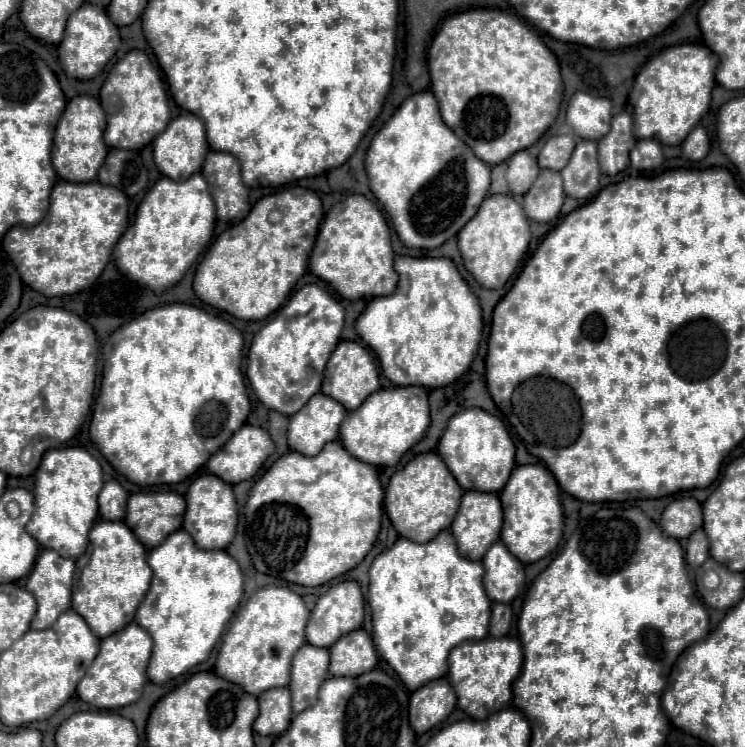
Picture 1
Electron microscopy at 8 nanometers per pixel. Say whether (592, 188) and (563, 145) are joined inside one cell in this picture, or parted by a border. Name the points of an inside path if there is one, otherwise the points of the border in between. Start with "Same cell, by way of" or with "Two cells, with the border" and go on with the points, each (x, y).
Two cells, with the border (560, 171), (562, 171), (568, 165), (568, 162), (570, 161), (573, 151), (576, 147), (577, 138)

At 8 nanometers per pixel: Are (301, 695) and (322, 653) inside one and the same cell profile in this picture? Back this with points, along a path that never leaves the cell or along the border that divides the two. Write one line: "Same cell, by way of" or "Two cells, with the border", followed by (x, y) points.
Same cell, by way of (302, 662)

